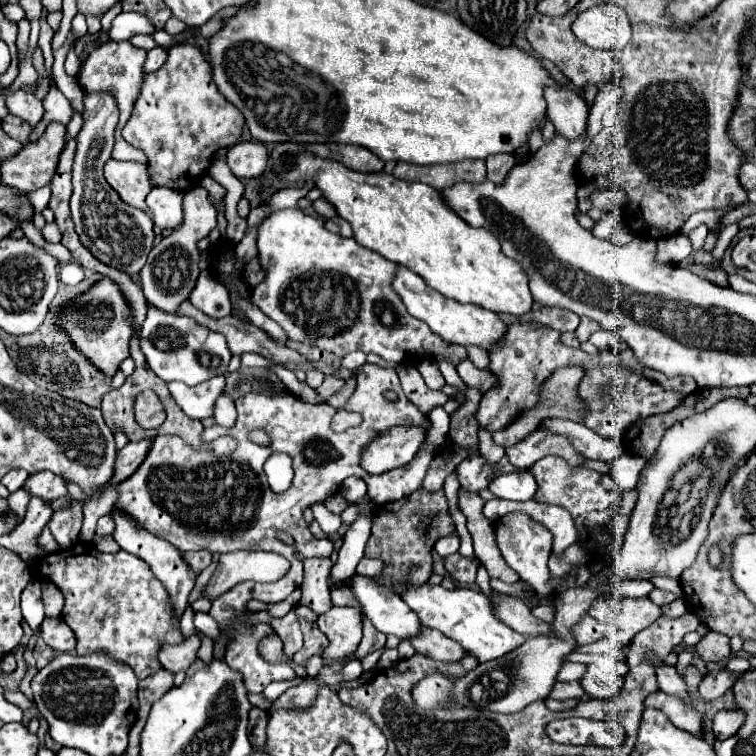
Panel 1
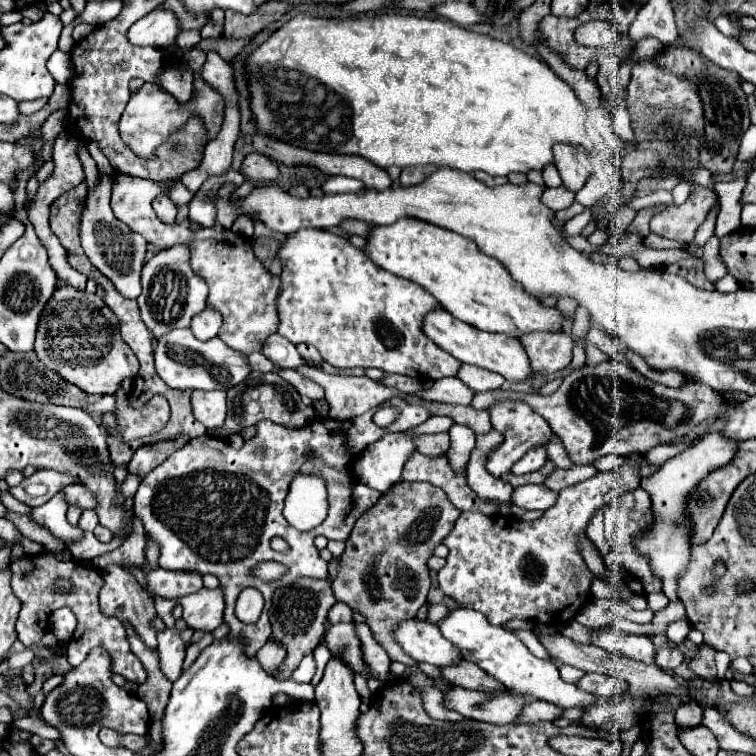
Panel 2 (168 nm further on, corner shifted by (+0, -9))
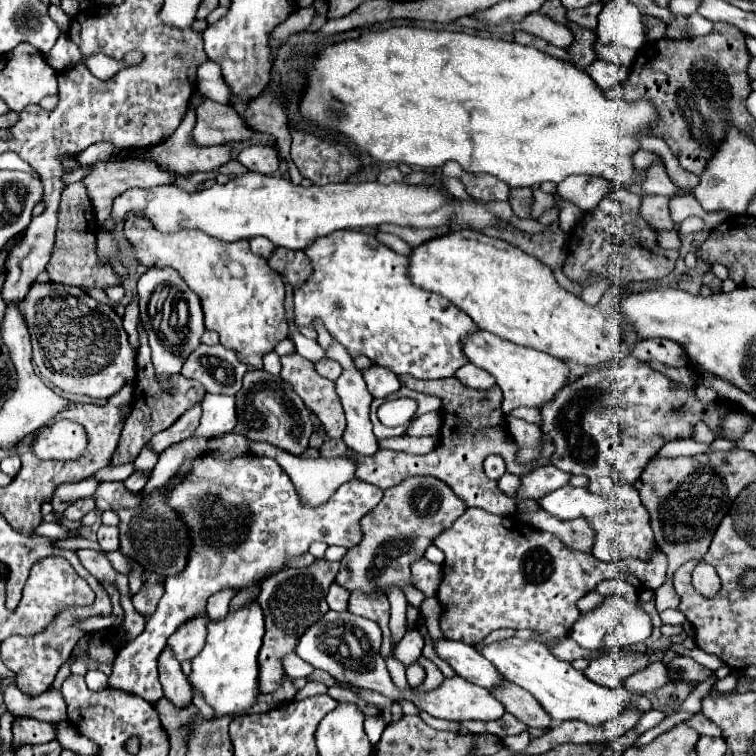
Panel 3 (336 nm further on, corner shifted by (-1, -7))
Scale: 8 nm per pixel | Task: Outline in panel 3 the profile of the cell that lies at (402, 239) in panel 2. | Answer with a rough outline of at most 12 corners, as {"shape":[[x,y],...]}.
{"shape":[[477,230],[415,246],[415,286],[565,362],[625,330],[549,266]]}

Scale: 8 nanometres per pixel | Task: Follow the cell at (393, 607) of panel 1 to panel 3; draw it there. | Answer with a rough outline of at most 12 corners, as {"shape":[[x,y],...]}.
{"shape":[[433,642],[437,654],[465,680],[487,690],[505,678],[473,646]]}

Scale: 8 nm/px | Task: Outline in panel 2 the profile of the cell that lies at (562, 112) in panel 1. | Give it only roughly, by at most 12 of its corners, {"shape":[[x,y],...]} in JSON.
{"shape":[[554,144],[562,184],[578,192],[592,172],[582,146]]}

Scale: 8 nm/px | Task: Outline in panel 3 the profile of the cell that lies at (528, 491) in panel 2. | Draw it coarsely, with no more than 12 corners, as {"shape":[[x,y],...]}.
{"shape":[[563,486],[537,500],[561,518],[611,512],[613,502],[587,488]]}

